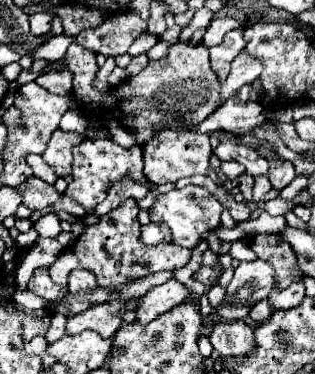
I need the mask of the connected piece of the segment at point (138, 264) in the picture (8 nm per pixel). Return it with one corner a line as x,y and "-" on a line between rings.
128,198
116,210
102,216
98,224
88,226
70,246
66,246
62,250
62,254
56,258
56,262
48,266
50,278
60,286
68,286
68,274
76,268
86,268
86,270
96,274
96,280
98,280
100,288
112,290
114,286
136,282
136,280
146,278
148,274
154,274
154,272
160,272
160,270
184,268
190,262
192,250
182,248
174,242
156,244
156,246
142,244
138,212
140,212
138,200

